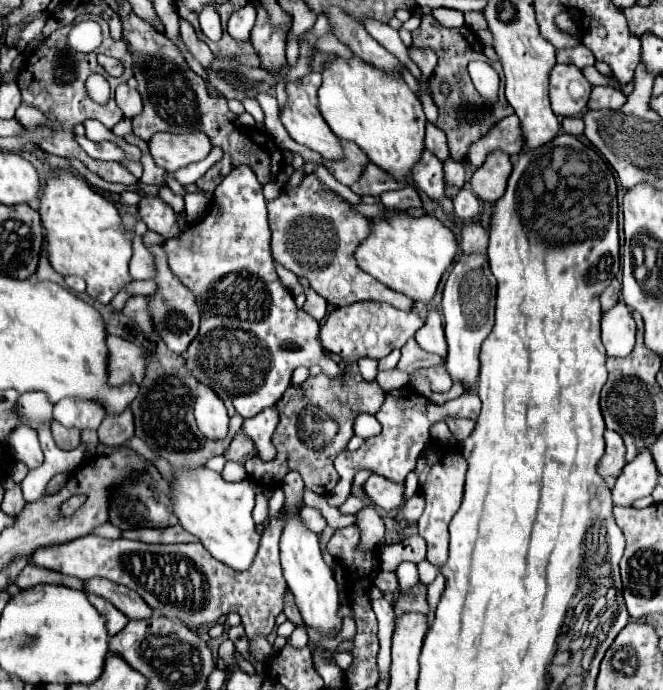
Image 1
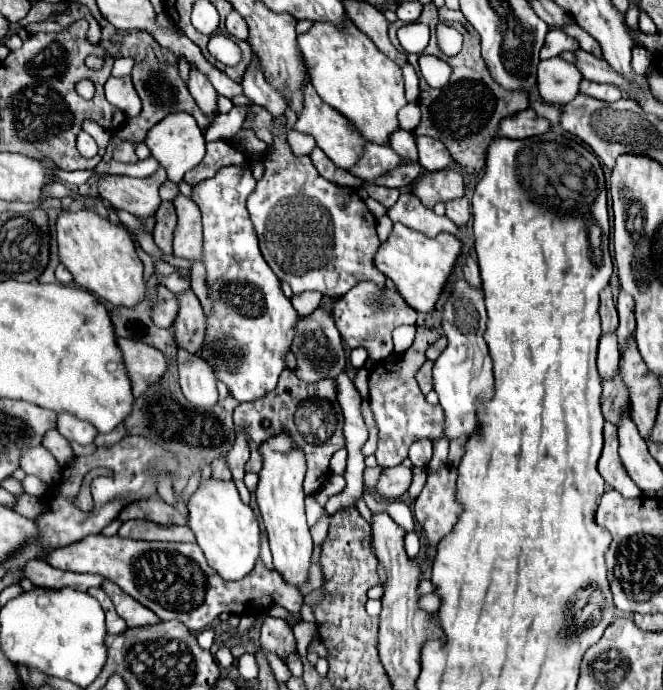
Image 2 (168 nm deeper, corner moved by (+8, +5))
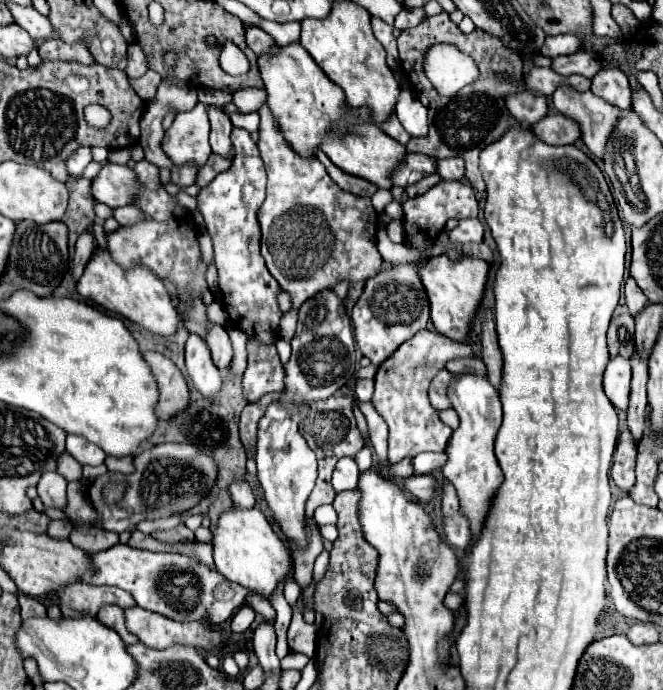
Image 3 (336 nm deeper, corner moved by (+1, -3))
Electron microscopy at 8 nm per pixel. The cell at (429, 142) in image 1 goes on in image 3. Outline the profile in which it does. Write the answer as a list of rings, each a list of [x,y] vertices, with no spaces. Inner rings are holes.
[[[444,158],[438,160],[438,174],[442,180],[464,180],[464,160],[462,158]]]

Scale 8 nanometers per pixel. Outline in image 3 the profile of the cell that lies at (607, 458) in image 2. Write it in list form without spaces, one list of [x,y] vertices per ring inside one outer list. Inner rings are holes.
[[[625,429],[618,437],[612,464],[612,480],[624,492],[628,492],[634,486],[636,480],[634,464],[636,464],[636,440],[632,438],[630,430]]]

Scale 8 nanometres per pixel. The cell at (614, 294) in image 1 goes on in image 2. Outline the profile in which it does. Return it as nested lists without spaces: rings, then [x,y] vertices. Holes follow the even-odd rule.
[[[611,286],[603,288],[603,292],[601,292],[599,314],[601,314],[601,326],[603,326],[603,330],[615,330],[617,328],[617,312],[615,312],[613,296],[611,296]]]

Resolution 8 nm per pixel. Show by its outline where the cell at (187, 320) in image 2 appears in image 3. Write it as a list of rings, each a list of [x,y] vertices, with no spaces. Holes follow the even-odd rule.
[[[210,324],[208,334],[204,336],[204,340],[206,340],[208,346],[210,346],[214,364],[216,364],[220,370],[226,370],[226,368],[230,366],[230,362],[232,362],[232,344],[230,344],[228,332],[226,332],[222,326]]]

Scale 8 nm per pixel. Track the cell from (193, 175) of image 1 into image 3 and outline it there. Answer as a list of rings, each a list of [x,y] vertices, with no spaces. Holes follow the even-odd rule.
[[[244,88],[233,93],[233,103],[243,114],[258,111],[267,99],[264,88]]]

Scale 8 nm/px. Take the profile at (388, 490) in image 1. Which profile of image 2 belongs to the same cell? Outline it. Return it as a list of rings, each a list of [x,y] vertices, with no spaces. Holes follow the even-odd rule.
[[[395,466],[395,468],[385,468],[381,472],[375,490],[381,498],[391,500],[405,494],[409,486],[411,486],[411,470],[405,466]]]

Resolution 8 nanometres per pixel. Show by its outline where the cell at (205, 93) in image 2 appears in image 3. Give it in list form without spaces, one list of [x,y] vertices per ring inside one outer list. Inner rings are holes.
[[[208,106],[208,116],[212,124],[212,132],[210,132],[212,152],[224,158],[230,158],[234,154],[232,142],[230,142],[230,132],[232,132],[230,118],[218,106]]]

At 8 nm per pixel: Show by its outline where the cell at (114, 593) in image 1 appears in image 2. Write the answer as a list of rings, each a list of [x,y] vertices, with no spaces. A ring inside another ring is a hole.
[[[103,580],[101,588],[109,594],[109,598],[113,600],[113,604],[117,608],[117,614],[127,622],[129,628],[145,626],[145,624],[157,624],[159,622],[159,618],[149,608],[145,608],[137,600],[131,600],[131,596],[127,596],[115,582]]]

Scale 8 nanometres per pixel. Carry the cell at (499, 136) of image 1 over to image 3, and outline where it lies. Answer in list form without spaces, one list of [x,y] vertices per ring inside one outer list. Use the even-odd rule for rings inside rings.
[[[550,114],[550,116],[542,118],[538,124],[532,126],[532,130],[536,132],[538,138],[542,138],[544,142],[554,144],[554,146],[574,144],[576,140],[580,140],[578,122],[574,122],[572,118],[562,116],[562,114]]]

